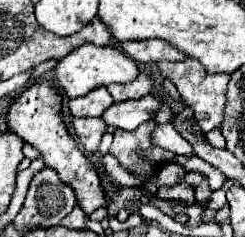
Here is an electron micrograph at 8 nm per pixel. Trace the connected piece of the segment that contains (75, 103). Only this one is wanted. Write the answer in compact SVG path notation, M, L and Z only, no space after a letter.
M103 86L103 88L93 90L87 96L69 100L69 110L75 118L79 118L79 116L101 116L111 104L113 104L113 98L107 92L107 88Z

